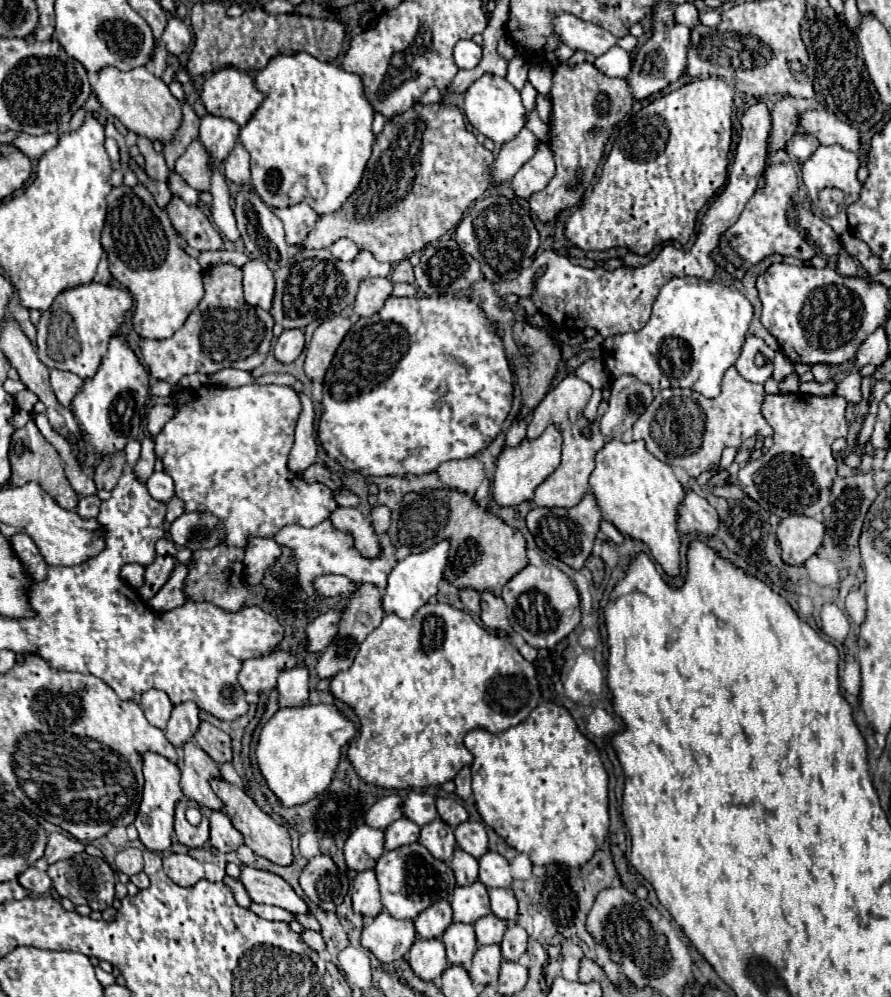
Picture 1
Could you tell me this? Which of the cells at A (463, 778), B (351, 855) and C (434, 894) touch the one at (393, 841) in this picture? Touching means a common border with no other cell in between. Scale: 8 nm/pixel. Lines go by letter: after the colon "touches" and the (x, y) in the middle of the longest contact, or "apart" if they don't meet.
A: apart
B: touches (383, 841)
C: touches (401, 845)

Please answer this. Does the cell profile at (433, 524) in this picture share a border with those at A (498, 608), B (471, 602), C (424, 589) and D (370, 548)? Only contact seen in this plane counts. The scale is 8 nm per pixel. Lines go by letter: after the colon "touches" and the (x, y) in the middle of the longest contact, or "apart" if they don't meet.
A: touches (490, 592)
B: touches (470, 588)
C: touches (436, 544)
D: apart

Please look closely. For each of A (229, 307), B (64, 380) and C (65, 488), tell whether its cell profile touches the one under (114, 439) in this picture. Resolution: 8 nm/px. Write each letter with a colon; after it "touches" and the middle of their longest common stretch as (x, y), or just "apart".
A: touches (146, 368)
B: touches (75, 393)
C: apart

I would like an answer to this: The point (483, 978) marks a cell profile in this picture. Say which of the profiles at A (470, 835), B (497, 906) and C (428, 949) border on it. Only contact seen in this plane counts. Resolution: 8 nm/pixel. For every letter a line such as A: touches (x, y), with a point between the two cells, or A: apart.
A: apart
B: apart
C: apart

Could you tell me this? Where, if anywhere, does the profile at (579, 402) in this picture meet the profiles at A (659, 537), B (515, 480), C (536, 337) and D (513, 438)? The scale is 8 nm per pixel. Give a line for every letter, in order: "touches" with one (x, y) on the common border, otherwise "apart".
A: touches (594, 465)
B: touches (560, 454)
C: touches (539, 402)
D: touches (526, 427)

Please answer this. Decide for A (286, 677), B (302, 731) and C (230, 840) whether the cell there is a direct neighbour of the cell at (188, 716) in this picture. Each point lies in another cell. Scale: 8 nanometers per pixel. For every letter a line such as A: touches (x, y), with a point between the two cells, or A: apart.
A: apart
B: apart
C: apart

